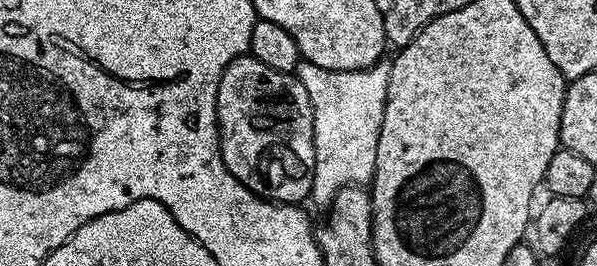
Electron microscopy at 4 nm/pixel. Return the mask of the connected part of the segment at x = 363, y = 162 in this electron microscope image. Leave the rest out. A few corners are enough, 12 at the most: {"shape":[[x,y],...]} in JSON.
{"shape":[[301,60],[314,112],[310,197],[375,172],[391,65]]}

